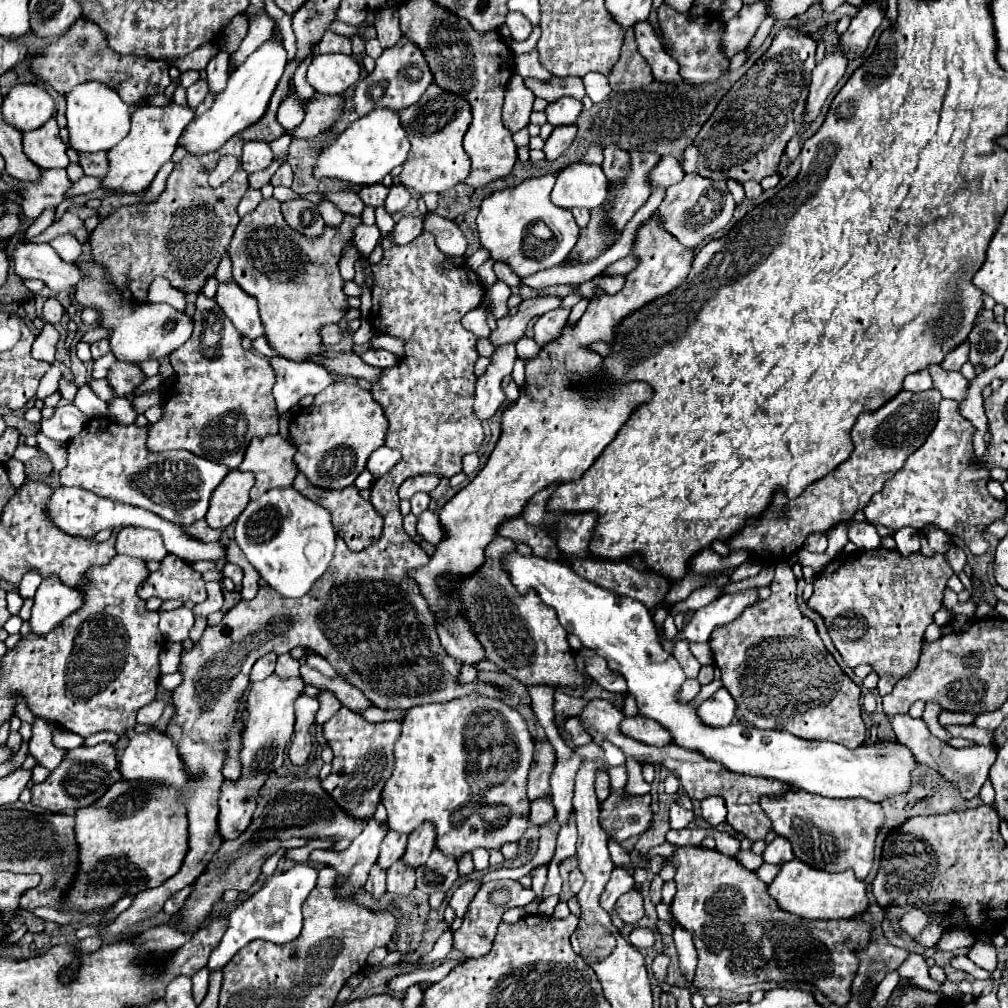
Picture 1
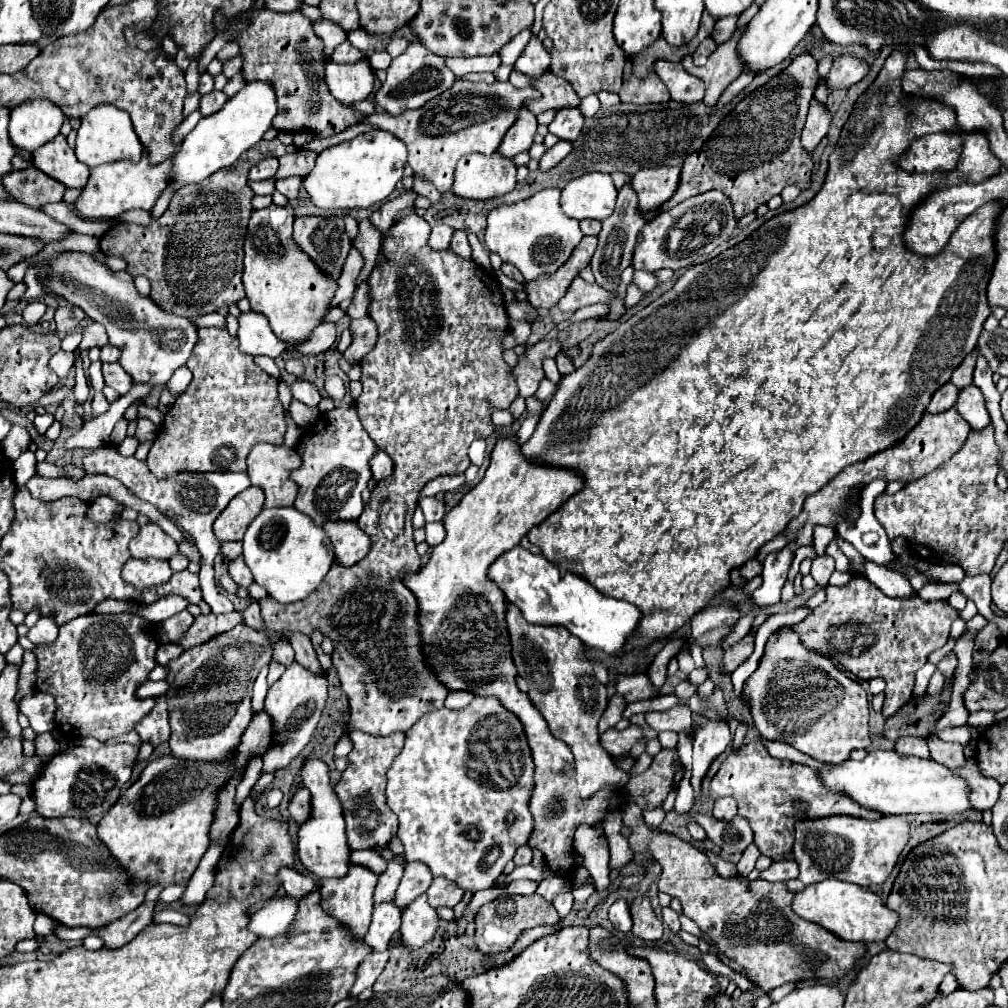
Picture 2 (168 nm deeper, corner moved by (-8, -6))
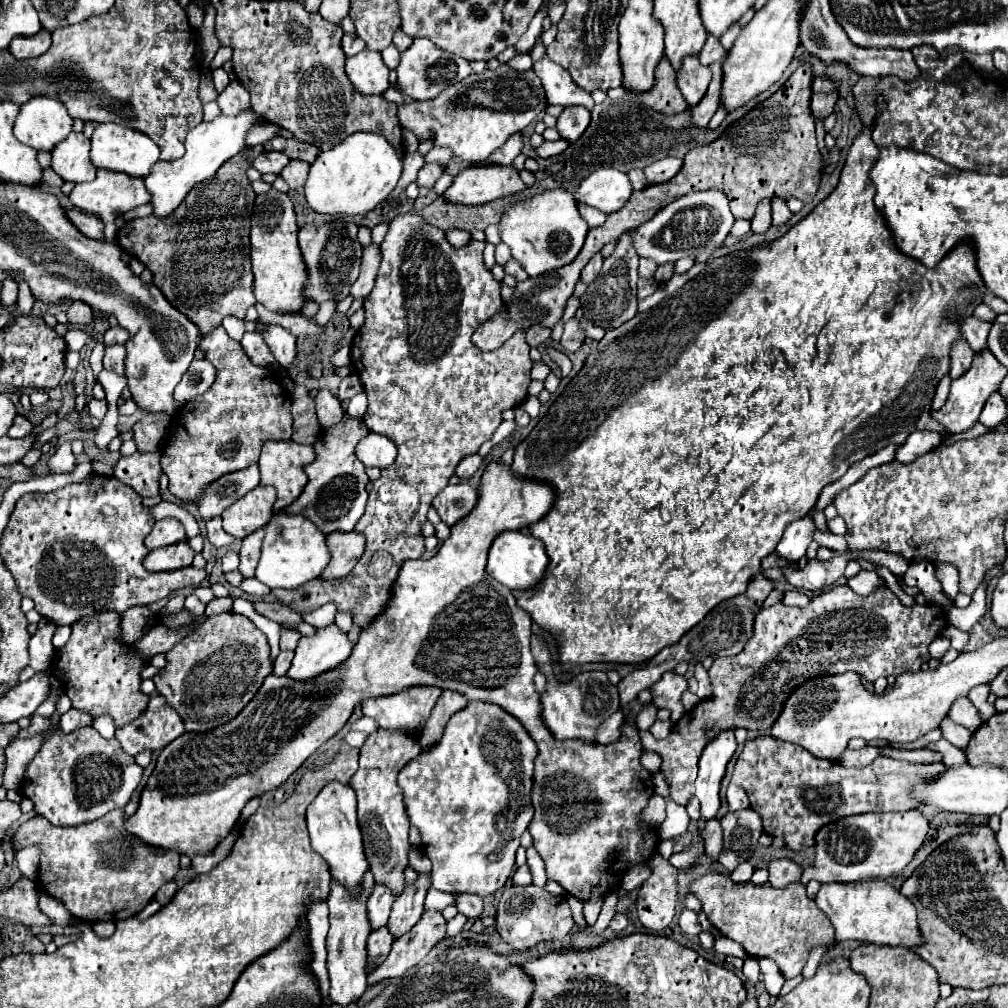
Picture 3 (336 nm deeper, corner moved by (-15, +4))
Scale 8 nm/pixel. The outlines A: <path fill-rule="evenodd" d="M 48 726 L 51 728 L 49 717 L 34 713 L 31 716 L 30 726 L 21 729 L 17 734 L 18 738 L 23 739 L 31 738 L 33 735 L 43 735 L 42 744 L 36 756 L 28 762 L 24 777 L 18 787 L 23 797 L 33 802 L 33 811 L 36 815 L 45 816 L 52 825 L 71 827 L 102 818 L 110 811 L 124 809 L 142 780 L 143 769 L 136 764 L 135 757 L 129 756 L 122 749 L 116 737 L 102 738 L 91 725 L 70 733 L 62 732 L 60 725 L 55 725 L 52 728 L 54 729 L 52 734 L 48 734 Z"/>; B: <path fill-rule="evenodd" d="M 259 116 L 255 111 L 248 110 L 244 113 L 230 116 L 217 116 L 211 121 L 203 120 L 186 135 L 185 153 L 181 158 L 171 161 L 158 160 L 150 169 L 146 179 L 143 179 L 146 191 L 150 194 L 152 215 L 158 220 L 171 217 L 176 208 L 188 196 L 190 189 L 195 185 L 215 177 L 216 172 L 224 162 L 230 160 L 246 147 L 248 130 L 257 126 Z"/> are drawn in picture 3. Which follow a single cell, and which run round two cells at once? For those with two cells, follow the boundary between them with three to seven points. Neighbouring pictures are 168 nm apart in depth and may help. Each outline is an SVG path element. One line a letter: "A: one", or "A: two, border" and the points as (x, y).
A: one
B: one

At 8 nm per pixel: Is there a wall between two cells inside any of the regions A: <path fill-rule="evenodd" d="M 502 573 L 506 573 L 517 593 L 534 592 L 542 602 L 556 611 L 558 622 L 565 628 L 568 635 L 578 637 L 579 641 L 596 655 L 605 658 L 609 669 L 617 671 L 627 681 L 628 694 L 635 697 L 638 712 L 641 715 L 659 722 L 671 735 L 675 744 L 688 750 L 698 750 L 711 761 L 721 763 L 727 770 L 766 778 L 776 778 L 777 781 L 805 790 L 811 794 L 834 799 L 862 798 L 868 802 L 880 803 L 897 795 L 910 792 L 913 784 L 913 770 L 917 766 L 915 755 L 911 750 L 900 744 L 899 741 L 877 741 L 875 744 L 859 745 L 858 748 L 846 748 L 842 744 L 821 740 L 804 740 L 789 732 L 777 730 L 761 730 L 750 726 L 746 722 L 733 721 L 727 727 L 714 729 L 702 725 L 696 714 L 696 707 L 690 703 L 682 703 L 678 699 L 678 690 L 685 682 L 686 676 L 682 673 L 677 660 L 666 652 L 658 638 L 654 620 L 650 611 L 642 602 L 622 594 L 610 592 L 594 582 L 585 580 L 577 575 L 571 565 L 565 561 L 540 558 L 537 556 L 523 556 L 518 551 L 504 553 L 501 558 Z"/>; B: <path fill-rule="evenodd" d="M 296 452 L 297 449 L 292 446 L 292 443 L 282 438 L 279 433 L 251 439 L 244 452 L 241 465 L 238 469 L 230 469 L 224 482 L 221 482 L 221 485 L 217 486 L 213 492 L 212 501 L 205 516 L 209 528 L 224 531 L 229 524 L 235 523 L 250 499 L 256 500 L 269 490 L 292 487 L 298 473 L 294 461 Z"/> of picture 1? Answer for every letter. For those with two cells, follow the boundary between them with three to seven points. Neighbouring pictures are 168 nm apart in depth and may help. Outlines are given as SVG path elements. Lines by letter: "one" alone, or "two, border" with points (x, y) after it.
A: one
B: two, border (238, 470), (248, 471), (253, 475), (255, 481), (249, 491), (250, 498)

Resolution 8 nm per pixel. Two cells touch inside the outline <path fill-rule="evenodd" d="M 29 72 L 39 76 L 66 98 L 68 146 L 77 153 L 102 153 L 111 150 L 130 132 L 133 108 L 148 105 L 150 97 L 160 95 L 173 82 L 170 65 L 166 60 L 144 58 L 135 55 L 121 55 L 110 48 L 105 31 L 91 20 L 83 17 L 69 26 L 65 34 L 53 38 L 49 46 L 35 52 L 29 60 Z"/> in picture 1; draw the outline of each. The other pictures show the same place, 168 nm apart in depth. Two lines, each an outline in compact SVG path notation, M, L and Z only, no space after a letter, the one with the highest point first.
M83 17L69 26L65 34L53 38L49 46L35 52L29 60L28 67L29 72L39 76L65 98L75 86L95 81L115 90L122 102L132 108L148 105L150 97L163 94L173 82L170 77L170 65L166 60L121 55L115 52L109 46L105 31Z
M101 82L75 86L66 97L68 146L77 153L102 153L111 150L130 132L133 108L122 102L115 90Z

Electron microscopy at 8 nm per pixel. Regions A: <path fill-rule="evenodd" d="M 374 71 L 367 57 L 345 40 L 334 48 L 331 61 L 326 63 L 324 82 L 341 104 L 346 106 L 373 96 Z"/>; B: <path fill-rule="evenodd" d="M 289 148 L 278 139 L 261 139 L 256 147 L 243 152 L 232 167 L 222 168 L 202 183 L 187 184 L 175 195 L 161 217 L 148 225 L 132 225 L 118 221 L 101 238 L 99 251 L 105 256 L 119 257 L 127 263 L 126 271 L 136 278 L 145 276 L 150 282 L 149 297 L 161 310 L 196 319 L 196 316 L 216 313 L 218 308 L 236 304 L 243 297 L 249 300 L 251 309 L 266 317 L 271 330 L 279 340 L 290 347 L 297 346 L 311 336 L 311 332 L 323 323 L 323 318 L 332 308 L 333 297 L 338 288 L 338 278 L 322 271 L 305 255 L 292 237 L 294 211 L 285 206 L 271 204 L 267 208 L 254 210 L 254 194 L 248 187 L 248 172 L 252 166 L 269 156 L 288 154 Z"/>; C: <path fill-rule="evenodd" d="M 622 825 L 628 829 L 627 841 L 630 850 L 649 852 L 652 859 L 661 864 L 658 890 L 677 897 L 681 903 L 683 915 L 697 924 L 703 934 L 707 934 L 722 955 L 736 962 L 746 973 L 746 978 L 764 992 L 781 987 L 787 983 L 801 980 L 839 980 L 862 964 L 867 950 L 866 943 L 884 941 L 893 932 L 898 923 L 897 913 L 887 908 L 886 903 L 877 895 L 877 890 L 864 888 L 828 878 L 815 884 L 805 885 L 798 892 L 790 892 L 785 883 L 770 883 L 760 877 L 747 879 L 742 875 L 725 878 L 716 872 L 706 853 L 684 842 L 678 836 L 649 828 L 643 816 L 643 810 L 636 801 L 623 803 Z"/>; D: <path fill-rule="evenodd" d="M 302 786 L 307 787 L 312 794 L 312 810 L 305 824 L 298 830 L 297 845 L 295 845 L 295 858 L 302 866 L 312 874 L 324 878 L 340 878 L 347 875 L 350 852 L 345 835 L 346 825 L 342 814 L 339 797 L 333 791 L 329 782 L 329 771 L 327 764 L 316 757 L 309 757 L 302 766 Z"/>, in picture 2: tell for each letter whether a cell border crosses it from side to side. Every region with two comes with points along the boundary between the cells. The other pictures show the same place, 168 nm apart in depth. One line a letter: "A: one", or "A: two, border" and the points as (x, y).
A: two, border (366, 58), (351, 63), (331, 61)
B: two, border (253, 209), (250, 213), (243, 239), (241, 283), (246, 296)
C: two, border (793, 893), (791, 908), (798, 915), (818, 923), (843, 939), (865, 943)
D: one

